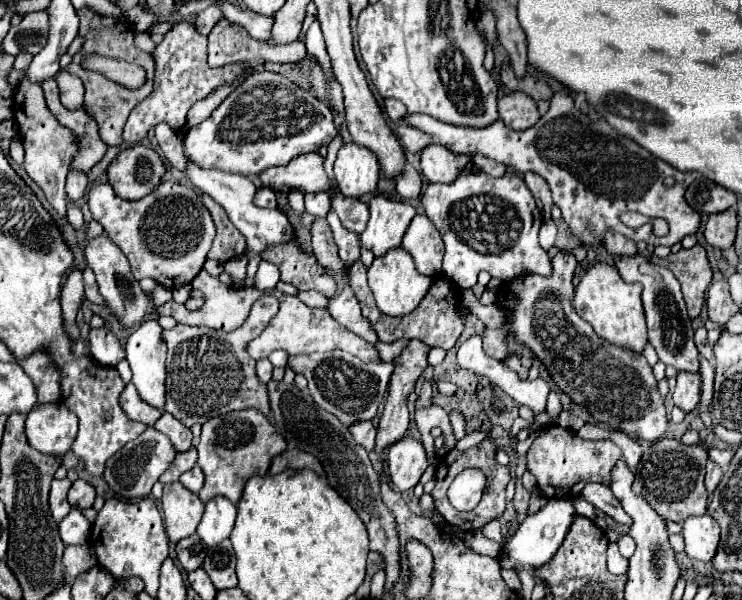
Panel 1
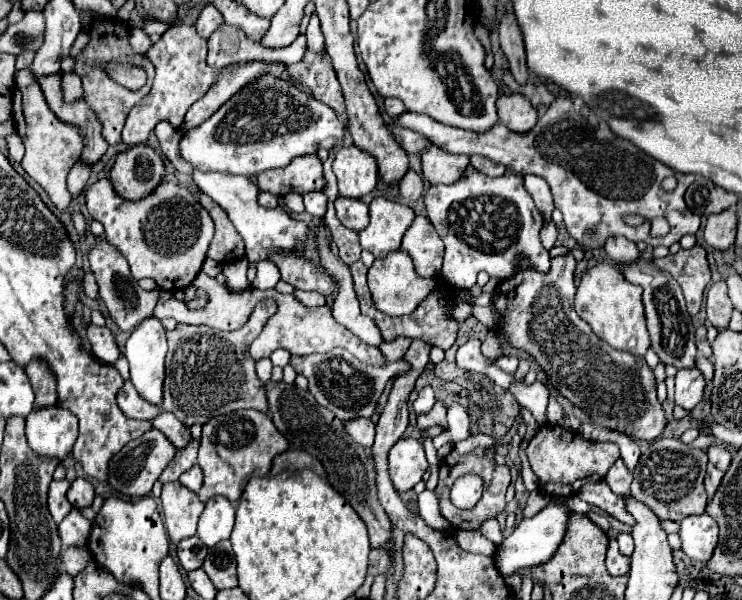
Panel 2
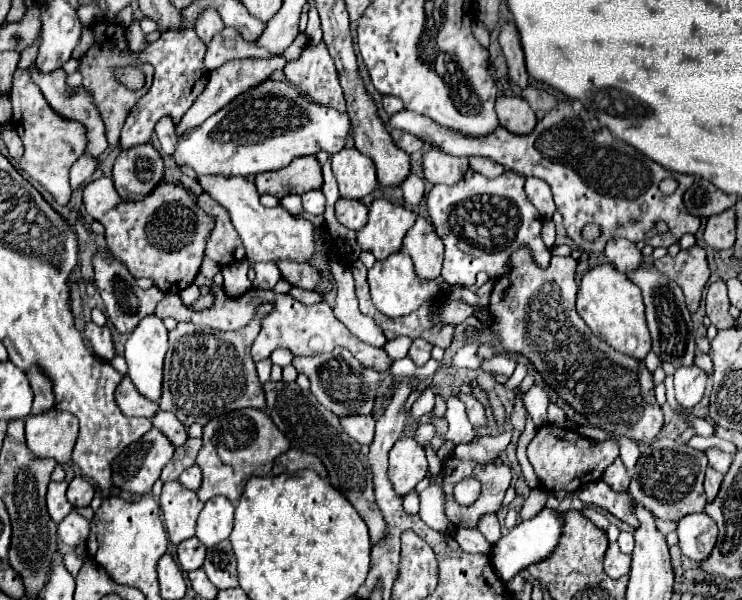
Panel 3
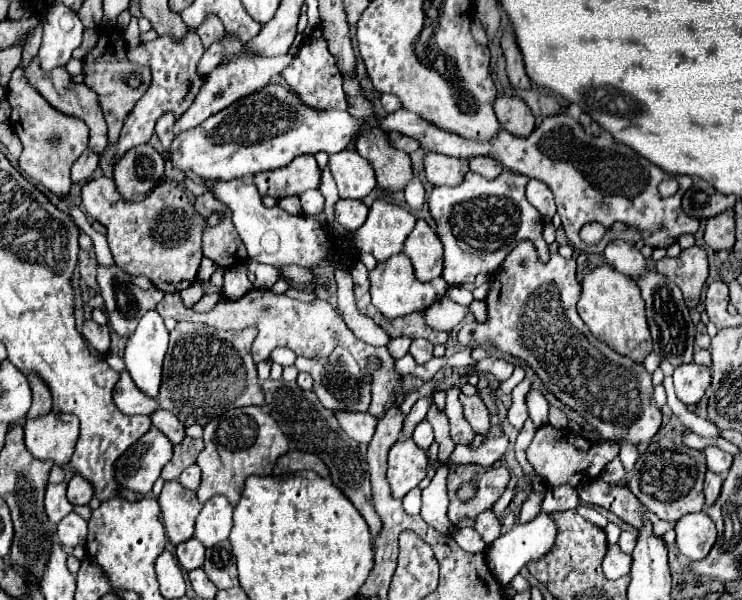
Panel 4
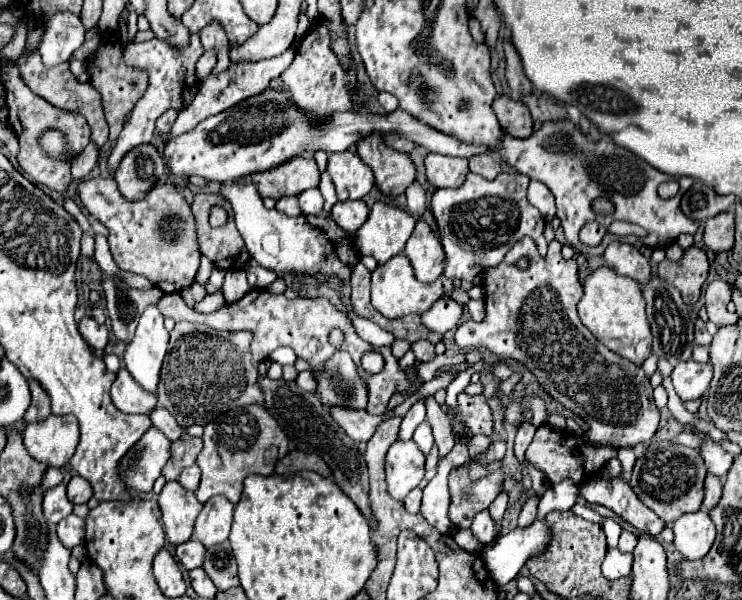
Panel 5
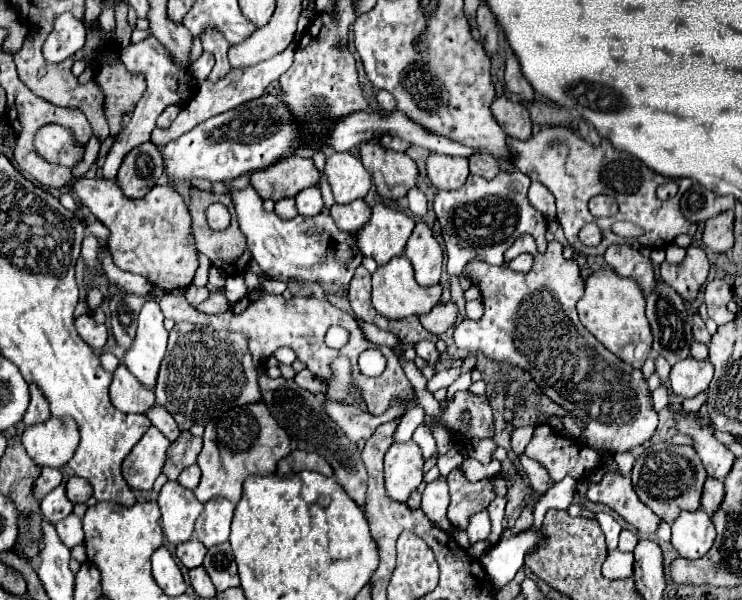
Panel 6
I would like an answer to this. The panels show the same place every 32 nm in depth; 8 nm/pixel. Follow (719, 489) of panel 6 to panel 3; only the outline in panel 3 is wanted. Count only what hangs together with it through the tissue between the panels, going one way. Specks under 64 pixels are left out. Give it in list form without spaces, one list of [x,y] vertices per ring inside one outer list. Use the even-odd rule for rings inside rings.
[[[708,468],[706,470],[706,480],[704,480],[704,490],[706,490],[706,496],[708,496],[708,502],[714,502],[716,494],[720,492],[720,484],[722,484],[722,474]]]

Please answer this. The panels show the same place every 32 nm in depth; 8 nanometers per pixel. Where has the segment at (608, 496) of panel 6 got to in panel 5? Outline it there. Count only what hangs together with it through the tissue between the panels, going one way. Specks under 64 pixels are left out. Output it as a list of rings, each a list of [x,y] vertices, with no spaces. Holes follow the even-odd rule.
[[[620,476],[590,480],[586,486],[586,500],[614,510],[622,520],[650,536],[660,534],[664,528],[664,522],[640,502],[640,498],[632,492],[630,482]]]

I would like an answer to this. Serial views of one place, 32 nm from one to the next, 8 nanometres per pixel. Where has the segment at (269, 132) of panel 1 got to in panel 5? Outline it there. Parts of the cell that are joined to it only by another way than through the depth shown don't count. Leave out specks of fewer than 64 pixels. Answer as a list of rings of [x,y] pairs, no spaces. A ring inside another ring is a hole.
[[[266,88],[260,96],[252,96],[250,100],[236,104],[236,108],[228,108],[226,112],[200,122],[194,130],[172,138],[164,148],[164,158],[174,176],[202,176],[210,182],[234,182],[242,176],[270,170],[294,158],[302,150],[344,152],[372,132],[398,134],[418,146],[424,146],[428,152],[446,156],[470,158],[486,150],[460,144],[460,140],[452,140],[452,136],[444,136],[442,132],[432,132],[432,128],[424,128],[420,120],[412,120],[412,116],[404,110],[394,110],[386,116],[370,112],[342,112],[324,124],[324,132],[312,132],[312,128],[308,128],[308,120],[304,120],[304,116],[296,116],[296,108],[288,104],[288,96],[284,96],[284,92]],[[568,118],[560,122],[546,122],[536,130],[530,138],[526,140],[516,140],[508,134],[504,134],[504,146],[500,148],[500,158],[516,168],[518,172],[530,176],[532,180],[538,180],[550,188],[550,192],[556,198],[556,208],[558,208],[558,218],[562,222],[566,240],[572,248],[586,256],[596,256],[606,250],[606,246],[614,240],[618,242],[630,242],[634,244],[640,240],[644,246],[652,248],[666,248],[670,246],[680,234],[694,234],[698,230],[698,224],[694,220],[688,220],[680,212],[680,198],[682,194],[692,186],[692,178],[680,178],[680,192],[674,198],[662,200],[656,194],[656,188],[660,182],[668,180],[666,174],[654,170],[650,164],[640,160],[636,154],[628,152],[626,148],[620,148],[614,144],[612,150],[612,140],[608,136],[602,136],[602,140],[596,144],[590,138],[586,138],[580,128]],[[598,196],[606,196],[614,202],[616,210],[614,214],[608,216],[596,216],[590,208],[590,202]],[[598,220],[604,228],[608,228],[614,220],[626,220],[640,224],[648,234],[644,238],[620,238],[610,232],[602,238],[602,242],[594,248],[584,246],[578,240],[578,232],[586,222]]]

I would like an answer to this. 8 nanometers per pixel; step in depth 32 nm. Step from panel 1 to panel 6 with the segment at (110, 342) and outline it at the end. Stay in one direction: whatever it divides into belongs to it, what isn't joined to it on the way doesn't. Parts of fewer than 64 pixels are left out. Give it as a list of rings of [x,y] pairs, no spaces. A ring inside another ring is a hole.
[[[90,314],[78,316],[78,318],[74,320],[74,326],[76,326],[76,332],[82,336],[82,340],[84,340],[90,348],[100,350],[100,348],[106,344],[106,338],[108,338],[106,326],[104,326],[104,324],[96,324]]]

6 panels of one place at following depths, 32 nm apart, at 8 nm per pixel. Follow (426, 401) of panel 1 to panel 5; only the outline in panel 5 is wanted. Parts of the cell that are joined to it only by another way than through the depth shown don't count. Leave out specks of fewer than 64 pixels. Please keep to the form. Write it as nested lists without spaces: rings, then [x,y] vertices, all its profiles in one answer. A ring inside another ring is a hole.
[[[418,400],[418,402],[408,410],[408,414],[402,418],[400,432],[398,432],[398,440],[410,440],[412,434],[414,434],[414,430],[416,430],[416,426],[422,424],[424,418],[426,418],[426,408],[424,408],[424,404]]]

